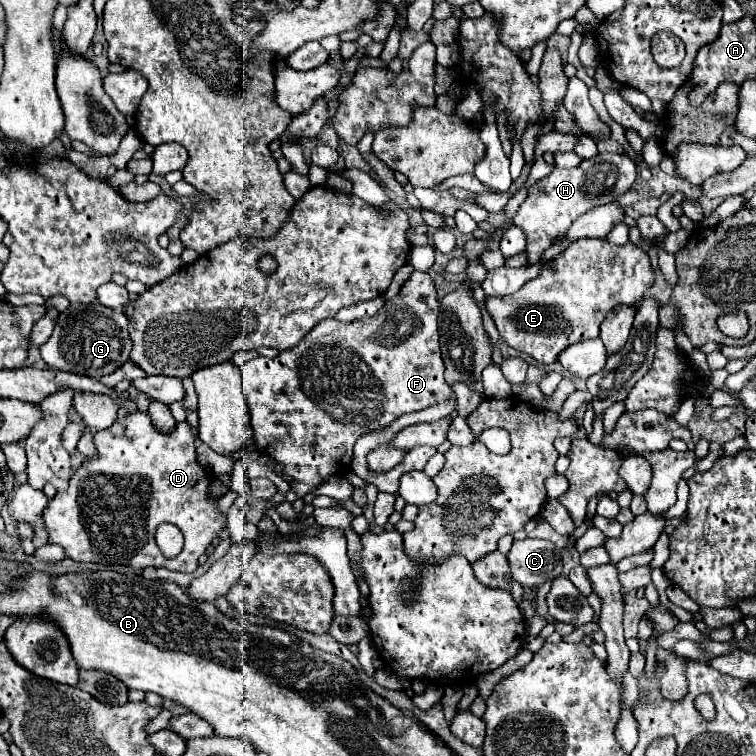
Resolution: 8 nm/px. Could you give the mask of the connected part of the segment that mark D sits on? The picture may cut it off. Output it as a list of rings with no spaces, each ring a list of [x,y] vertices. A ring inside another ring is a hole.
[[[130,412],[106,428],[94,434],[96,456],[84,458],[80,468],[70,478],[70,486],[58,492],[50,506],[44,510],[44,524],[50,534],[52,544],[60,544],[66,556],[76,562],[106,562],[124,564],[132,568],[168,568],[178,572],[194,572],[198,568],[198,558],[206,552],[220,530],[226,528],[226,516],[218,510],[218,500],[210,496],[212,476],[196,460],[194,428],[188,422],[180,422],[172,434],[162,434],[152,426],[148,412]],[[162,522],[176,524],[184,538],[184,550],[176,558],[162,556],[154,542],[154,530]]]

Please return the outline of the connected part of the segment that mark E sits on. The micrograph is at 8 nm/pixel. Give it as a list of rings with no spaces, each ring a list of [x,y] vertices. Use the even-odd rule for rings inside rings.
[[[582,238],[570,244],[568,250],[562,252],[560,256],[548,260],[542,266],[540,276],[526,282],[518,292],[508,296],[498,296],[498,298],[486,296],[486,310],[494,318],[496,328],[506,340],[506,344],[510,344],[522,354],[532,356],[540,364],[552,364],[556,362],[558,354],[570,344],[576,344],[588,338],[598,338],[600,324],[612,308],[622,304],[638,306],[644,292],[652,288],[654,280],[656,280],[656,272],[650,266],[648,254],[636,248],[632,242],[626,242],[624,246],[616,246],[598,238]]]

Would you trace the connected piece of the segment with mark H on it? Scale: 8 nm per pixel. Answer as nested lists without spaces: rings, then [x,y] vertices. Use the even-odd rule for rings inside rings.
[[[598,154],[590,160],[584,160],[578,168],[564,170],[556,166],[552,174],[538,180],[528,190],[530,194],[526,202],[514,214],[514,224],[520,226],[528,238],[528,244],[526,244],[528,266],[536,264],[542,252],[550,248],[554,240],[558,240],[558,236],[564,236],[566,228],[570,228],[570,224],[578,216],[586,214],[588,210],[596,206],[610,204],[618,196],[622,196],[626,190],[630,190],[636,176],[638,176],[636,164],[626,154]]]

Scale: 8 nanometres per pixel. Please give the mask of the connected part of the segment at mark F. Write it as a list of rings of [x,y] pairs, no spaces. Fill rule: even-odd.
[[[416,270],[398,296],[390,298],[376,316],[350,324],[334,318],[322,320],[294,348],[280,352],[276,358],[258,356],[244,364],[244,392],[250,406],[256,450],[282,464],[282,476],[298,496],[306,496],[332,474],[346,474],[352,448],[360,436],[392,424],[402,414],[456,398],[444,380],[438,314],[440,302],[434,282],[428,274]]]

